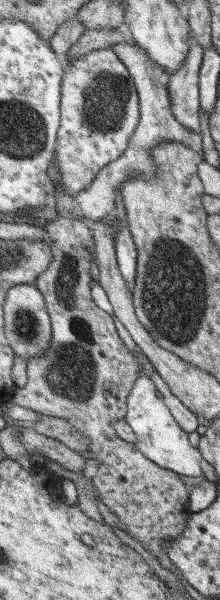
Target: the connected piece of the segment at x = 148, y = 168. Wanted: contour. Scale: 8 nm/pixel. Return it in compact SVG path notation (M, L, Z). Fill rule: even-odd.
M134 43L112 44L110 48L122 61L122 65L127 69L131 77L140 105L140 120L128 141L127 149L124 154L116 160L107 164L102 171L98 172L91 180L91 184L80 190L76 194L76 203L80 206L80 213L84 214L86 220L90 222L99 221L105 215L111 215L115 207L115 193L120 189L121 183L126 181L130 176L142 176L147 178L153 174L153 161L151 160L151 151L163 143L180 143L188 149L202 155L200 150L200 135L189 131L174 116L171 109L170 94L167 92L170 75L160 66L156 66L154 61L148 57L148 54L136 46Z

